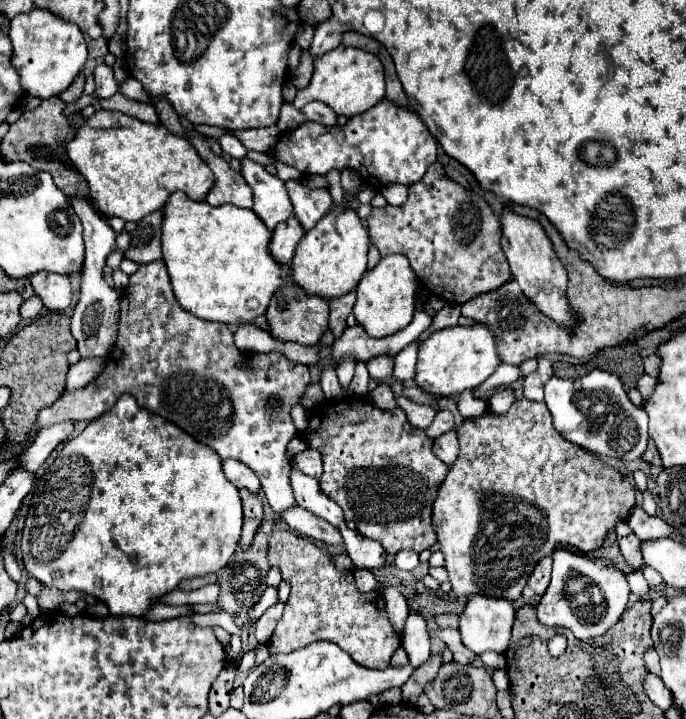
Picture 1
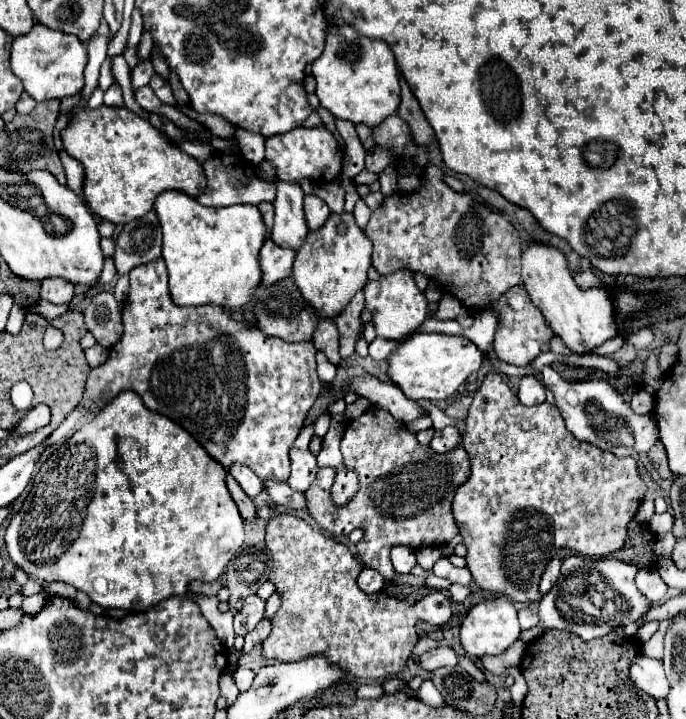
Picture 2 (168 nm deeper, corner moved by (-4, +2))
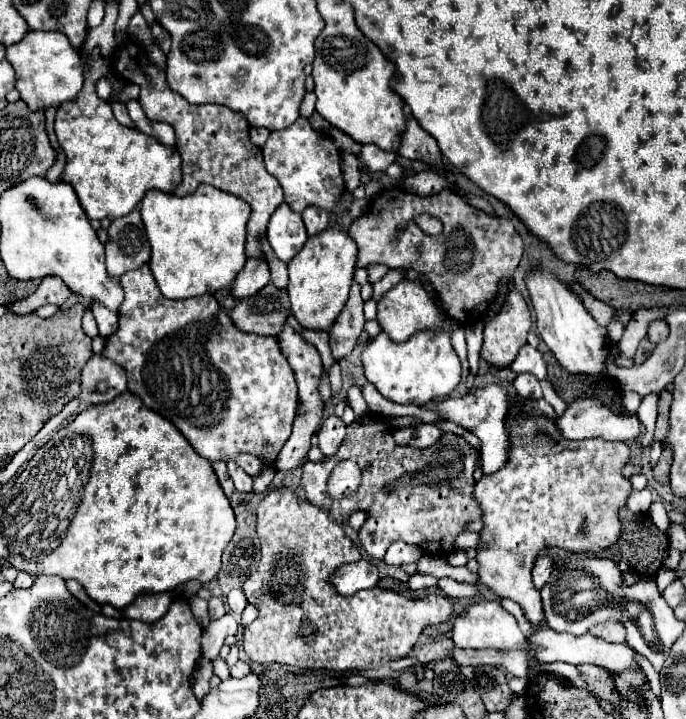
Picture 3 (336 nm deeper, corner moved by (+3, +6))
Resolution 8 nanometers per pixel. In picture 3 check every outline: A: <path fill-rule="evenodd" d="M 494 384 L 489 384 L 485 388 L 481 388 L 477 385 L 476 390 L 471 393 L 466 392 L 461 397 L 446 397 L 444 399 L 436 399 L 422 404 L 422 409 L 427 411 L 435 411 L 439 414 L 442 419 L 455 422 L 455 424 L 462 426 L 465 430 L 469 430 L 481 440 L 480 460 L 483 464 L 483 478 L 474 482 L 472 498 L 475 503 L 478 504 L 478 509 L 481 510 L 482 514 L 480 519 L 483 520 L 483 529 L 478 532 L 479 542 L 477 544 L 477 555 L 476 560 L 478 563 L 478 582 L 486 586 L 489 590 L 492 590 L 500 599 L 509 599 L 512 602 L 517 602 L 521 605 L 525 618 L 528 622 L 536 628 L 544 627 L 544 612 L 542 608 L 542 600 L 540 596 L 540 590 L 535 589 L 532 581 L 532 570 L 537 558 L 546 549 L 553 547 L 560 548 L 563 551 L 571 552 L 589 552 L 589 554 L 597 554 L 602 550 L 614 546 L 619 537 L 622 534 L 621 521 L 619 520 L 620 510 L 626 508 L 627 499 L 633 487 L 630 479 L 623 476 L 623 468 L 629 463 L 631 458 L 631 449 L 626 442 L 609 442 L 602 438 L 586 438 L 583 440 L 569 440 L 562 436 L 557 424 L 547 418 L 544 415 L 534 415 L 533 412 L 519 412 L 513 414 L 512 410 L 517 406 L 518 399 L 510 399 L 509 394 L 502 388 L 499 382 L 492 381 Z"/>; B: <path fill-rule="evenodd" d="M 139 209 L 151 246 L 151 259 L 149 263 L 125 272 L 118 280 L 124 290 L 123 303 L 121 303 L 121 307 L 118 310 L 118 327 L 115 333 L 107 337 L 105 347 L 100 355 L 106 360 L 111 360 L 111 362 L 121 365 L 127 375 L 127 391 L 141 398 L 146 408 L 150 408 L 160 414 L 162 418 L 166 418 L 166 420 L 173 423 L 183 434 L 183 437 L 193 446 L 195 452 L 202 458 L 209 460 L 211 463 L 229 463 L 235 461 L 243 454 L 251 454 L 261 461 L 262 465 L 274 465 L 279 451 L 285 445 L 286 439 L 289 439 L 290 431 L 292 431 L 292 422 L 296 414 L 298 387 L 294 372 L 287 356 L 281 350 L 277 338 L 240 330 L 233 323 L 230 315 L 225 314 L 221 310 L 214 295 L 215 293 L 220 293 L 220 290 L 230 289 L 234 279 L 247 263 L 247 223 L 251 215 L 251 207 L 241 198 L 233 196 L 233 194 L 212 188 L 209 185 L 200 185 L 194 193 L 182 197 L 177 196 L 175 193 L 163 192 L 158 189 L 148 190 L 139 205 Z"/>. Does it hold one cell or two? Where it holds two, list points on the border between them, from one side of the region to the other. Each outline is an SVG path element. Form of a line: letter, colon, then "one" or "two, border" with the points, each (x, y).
A: two, border (509, 398), (503, 419), (503, 431), (508, 439), (507, 452), (502, 464), (484, 475)
B: two, border (149, 263), (148, 265), (158, 289), (167, 298), (193, 297), (205, 292), (213, 295)

